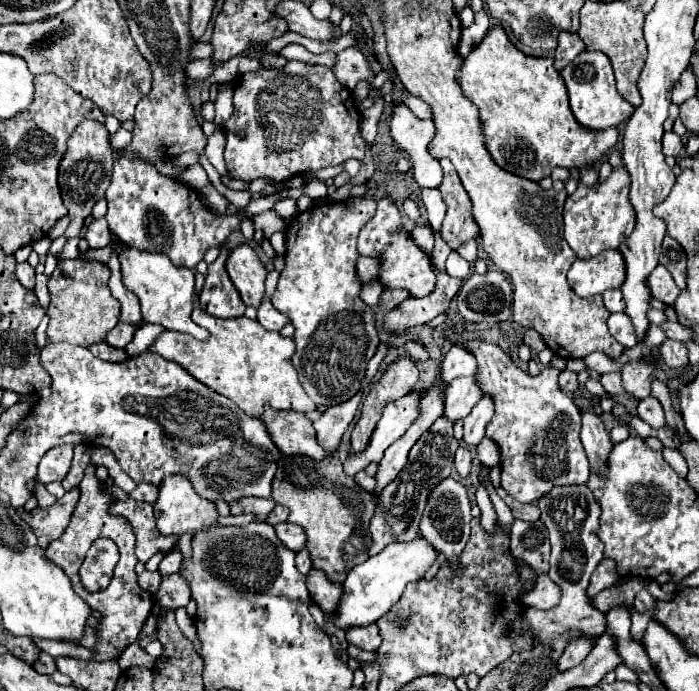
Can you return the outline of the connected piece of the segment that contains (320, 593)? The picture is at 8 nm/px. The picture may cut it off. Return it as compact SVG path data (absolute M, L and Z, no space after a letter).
M312 567L308 571L308 575L306 575L306 587L308 587L312 599L326 613L328 611L332 613L334 607L336 607L336 603L338 603L338 599L342 597L342 587L336 585L336 583L332 583L328 577L324 577L324 571L320 571L316 567Z

